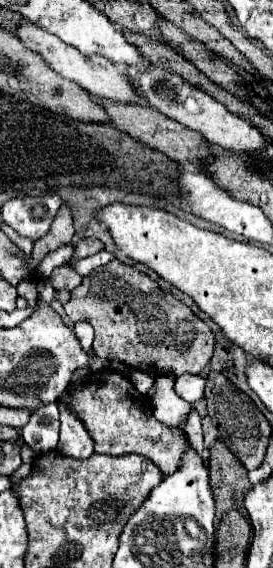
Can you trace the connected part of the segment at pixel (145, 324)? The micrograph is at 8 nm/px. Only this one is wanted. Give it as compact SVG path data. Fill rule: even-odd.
M112 260L98 270L84 276L82 284L70 292L70 300L64 304L64 312L70 322L90 322L94 328L94 344L92 350L102 360L118 360L132 370L142 372L156 372L158 362L158 376L164 374L200 374L212 358L214 352L214 336L206 322L190 312L186 304L176 300L170 294L164 294L156 282L150 280L144 272L122 264L120 260Z

